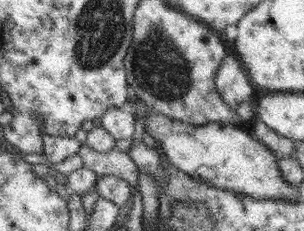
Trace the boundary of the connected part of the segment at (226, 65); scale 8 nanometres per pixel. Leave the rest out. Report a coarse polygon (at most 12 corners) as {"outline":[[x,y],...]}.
{"outline":[[228,54],[215,83],[232,109],[254,92],[242,61]]}

